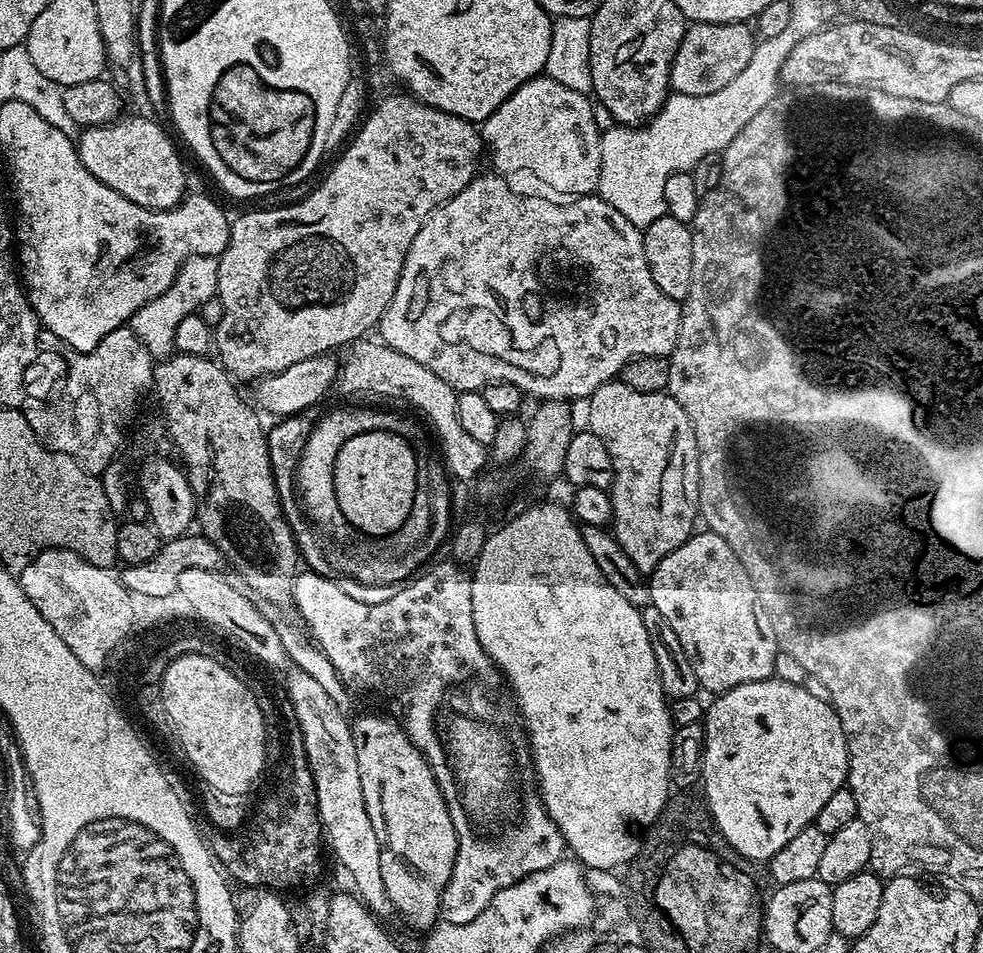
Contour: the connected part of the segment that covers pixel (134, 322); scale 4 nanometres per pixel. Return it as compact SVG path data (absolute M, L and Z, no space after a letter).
M191 256L165 292L150 302L140 304L133 314L130 327L153 358L167 358L174 352L174 330L182 318L199 313L206 301L217 295L219 259L214 256Z

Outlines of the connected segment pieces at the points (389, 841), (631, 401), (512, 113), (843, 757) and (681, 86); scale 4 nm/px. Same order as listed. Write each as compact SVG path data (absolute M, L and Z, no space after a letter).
M360 716L351 721L354 750L358 754L358 778L362 778L362 798L366 802L366 814L370 814L370 826L378 834L382 883L392 903L393 913L401 916L410 927L421 934L436 925L440 915L442 890L454 870L458 838L452 821L453 809L448 809L445 793L440 791L426 758L410 742L399 719L388 716Z
M609 382L587 397L587 427L598 438L602 438L610 450L614 466L614 478L610 495L612 497L612 519L610 531L616 541L626 550L630 562L638 570L650 574L670 554L686 542L697 527L700 506L700 451L696 448L696 435L690 418L678 402L667 391L643 393L631 389L621 382Z
M541 74L522 84L480 126L481 143L490 158L497 173L504 176L519 174L534 175L541 179L550 180L560 190L570 190L578 196L591 195L600 182L601 168L601 127L598 126L593 101L583 92L571 90L560 82Z
M775 678L762 682L746 682L742 686L734 686L728 692L721 692L711 705L707 705L702 717L704 725L704 777L708 780L708 794L704 798L708 810L716 811L719 832L726 838L729 849L735 854L745 856L748 860L767 862L794 836L798 830L809 827L815 821L818 810L834 795L834 790L845 787L848 778L848 747L846 746L846 726L838 718L831 703L814 698L808 694L802 684L782 682Z
M744 22L738 24L689 23L684 29L684 37L678 46L678 54L674 54L671 91L697 96L698 94L714 94L714 90L722 90L722 86L728 85L733 78L738 78L738 74L742 74L742 70L746 70L746 65L750 63L757 43L757 33Z

